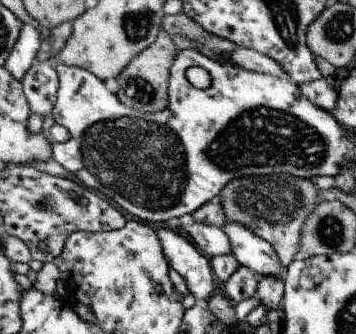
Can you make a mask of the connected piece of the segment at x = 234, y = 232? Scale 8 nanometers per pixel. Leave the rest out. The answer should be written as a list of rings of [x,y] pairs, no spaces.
[[[228,223],[223,227],[232,245],[232,254],[241,266],[246,266],[258,276],[282,279],[286,267],[270,243],[254,235],[240,223]]]

